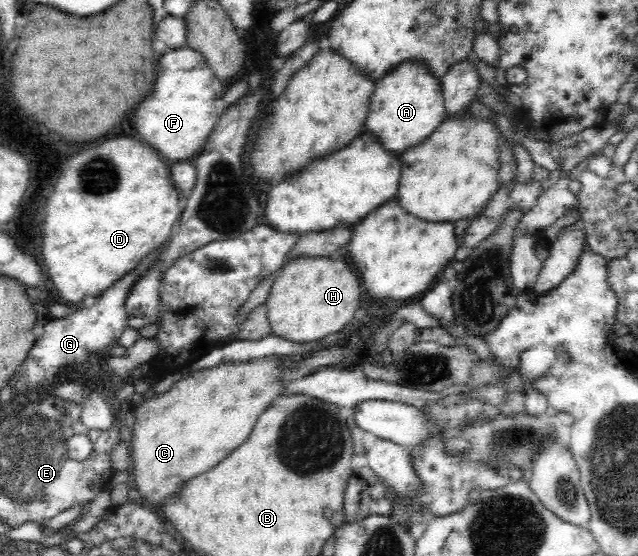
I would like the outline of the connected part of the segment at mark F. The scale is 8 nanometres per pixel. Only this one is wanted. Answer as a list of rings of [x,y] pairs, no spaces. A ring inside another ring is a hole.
[[[165,17],[159,25],[155,27],[157,39],[161,40],[168,47],[168,52],[159,56],[159,67],[157,67],[157,79],[151,95],[137,105],[135,109],[135,127],[141,135],[143,141],[147,141],[155,151],[165,155],[167,159],[173,161],[189,161],[195,159],[202,153],[211,131],[219,121],[222,113],[215,108],[215,92],[213,89],[214,75],[207,66],[205,59],[197,51],[193,51],[187,46],[186,21],[177,17]]]

